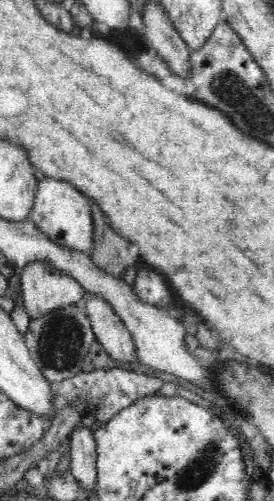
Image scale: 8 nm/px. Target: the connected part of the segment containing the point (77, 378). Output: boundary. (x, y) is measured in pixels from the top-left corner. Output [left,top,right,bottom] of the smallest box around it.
[52,367,162,424]

